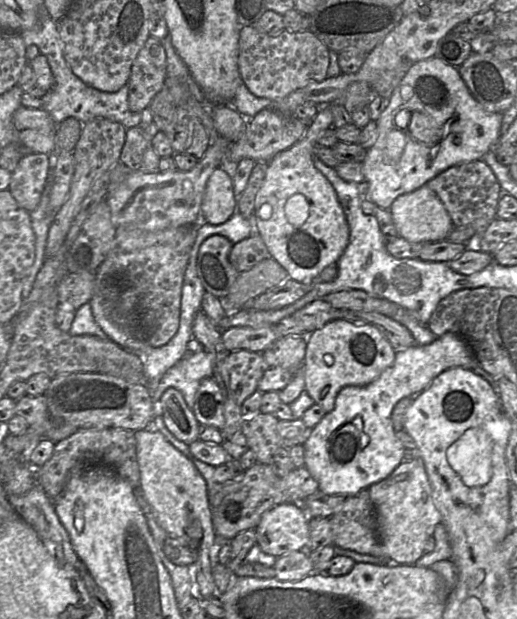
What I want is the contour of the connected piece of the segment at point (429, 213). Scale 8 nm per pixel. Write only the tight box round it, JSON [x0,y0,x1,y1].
[389,184,454,243]

